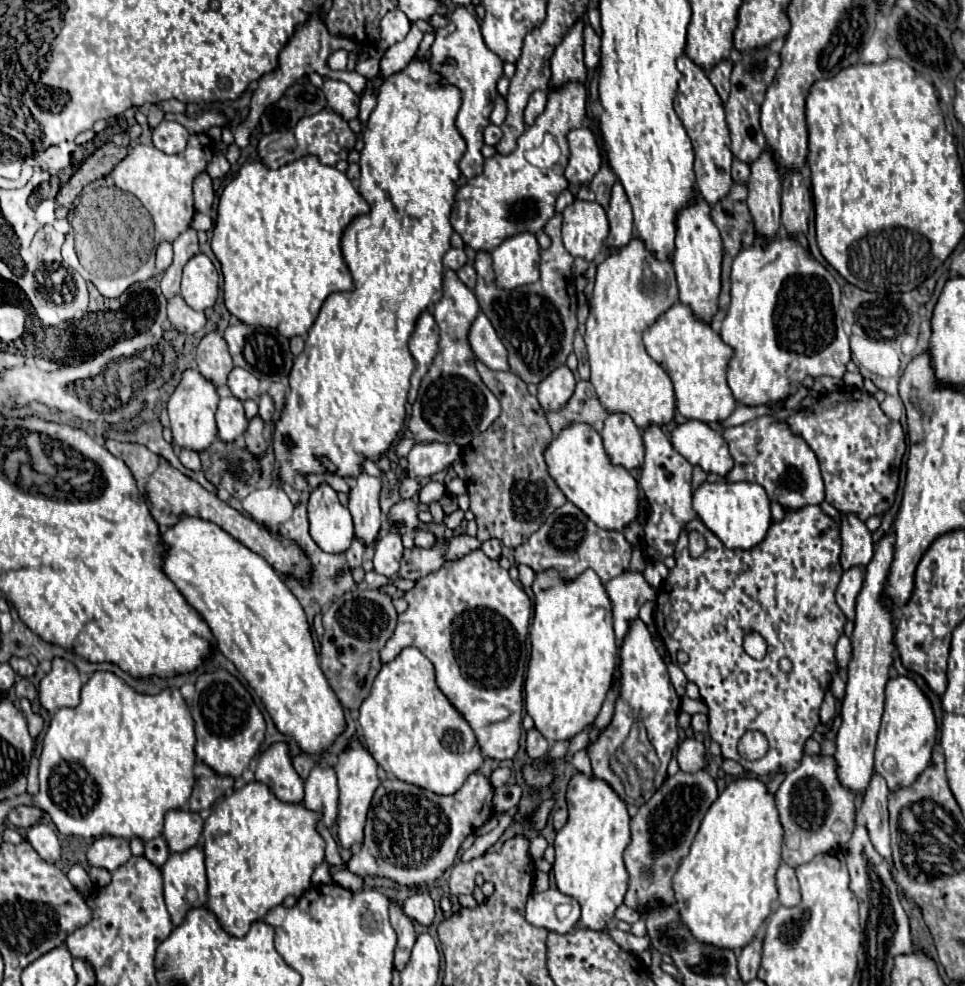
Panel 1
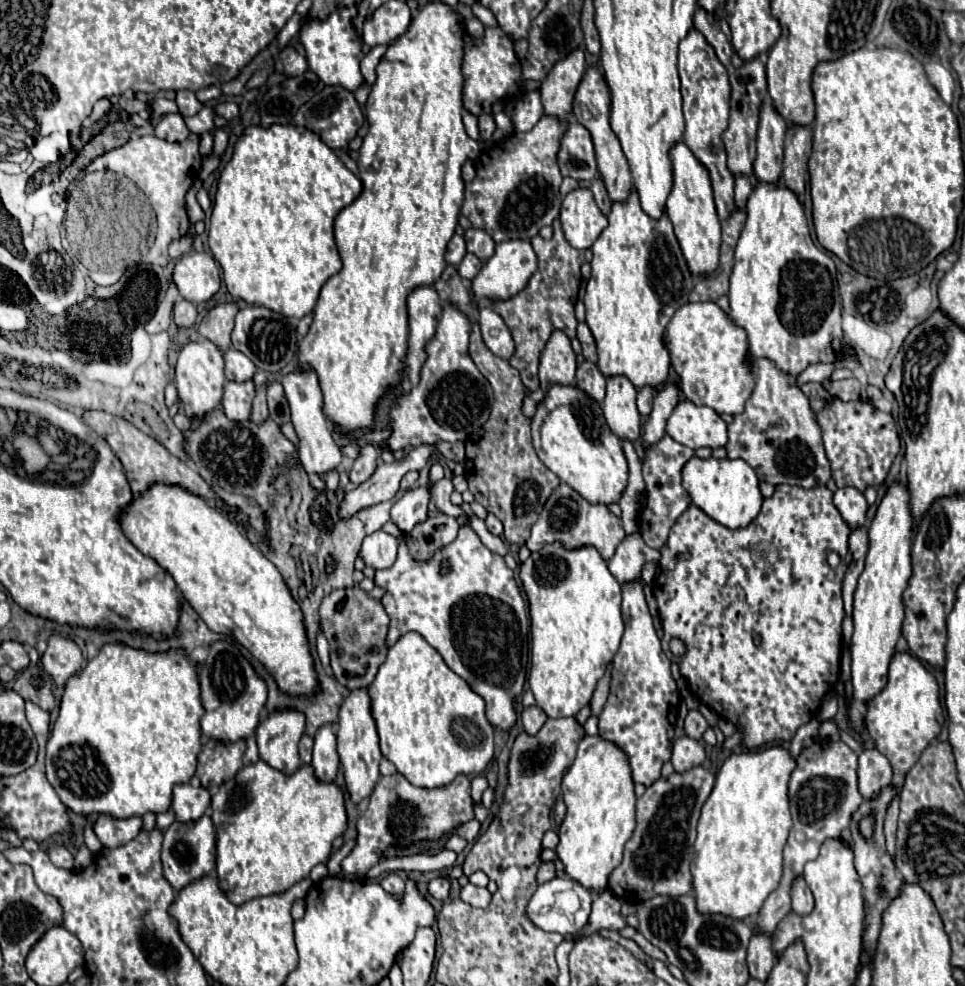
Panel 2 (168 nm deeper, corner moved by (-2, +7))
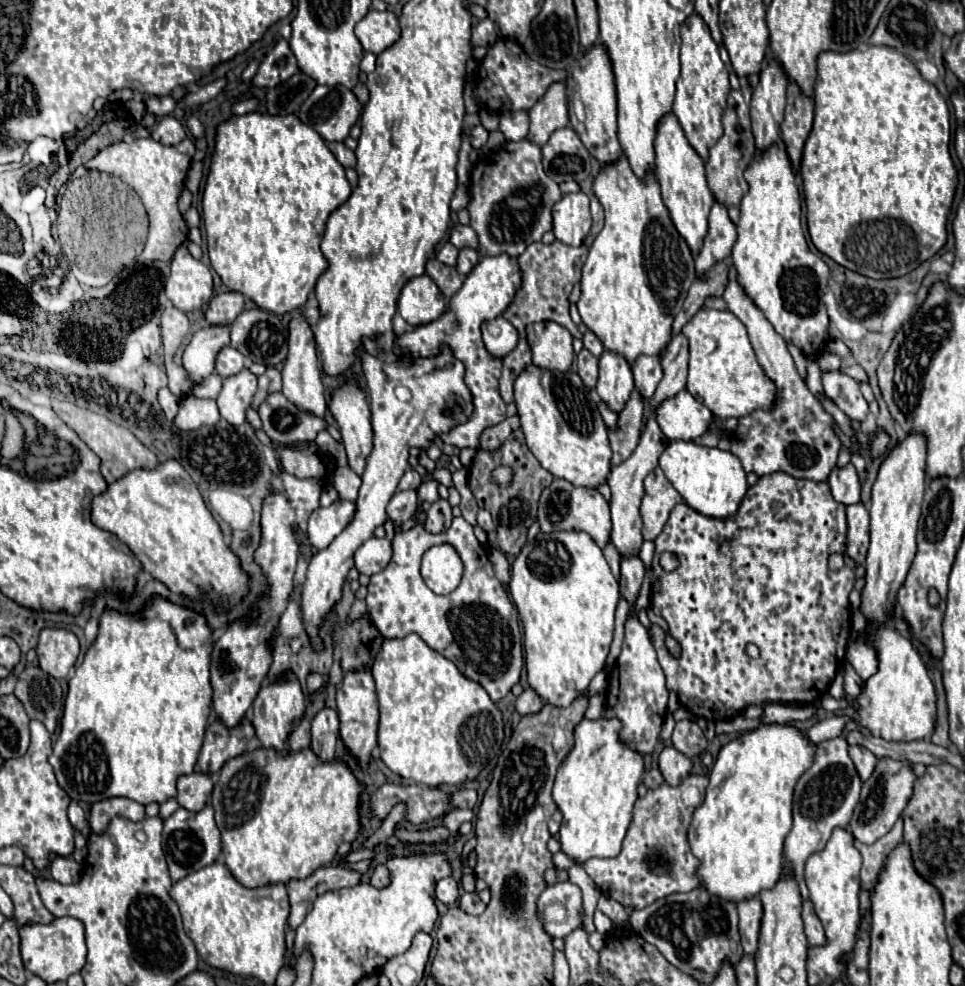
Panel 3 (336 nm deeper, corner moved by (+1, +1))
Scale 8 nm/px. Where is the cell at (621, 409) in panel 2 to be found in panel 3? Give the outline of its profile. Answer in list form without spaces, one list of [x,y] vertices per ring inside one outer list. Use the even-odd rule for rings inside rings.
[[[604,353],[600,355],[600,375],[596,383],[596,391],[602,397],[602,401],[608,403],[610,409],[616,413],[624,409],[632,389],[634,389],[634,379],[632,379],[632,367],[620,353]]]

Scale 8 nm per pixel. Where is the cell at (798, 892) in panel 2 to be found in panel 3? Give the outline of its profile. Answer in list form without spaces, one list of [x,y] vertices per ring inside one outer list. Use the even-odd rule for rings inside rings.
[[[804,901],[804,909],[802,909],[802,919],[804,919],[804,927],[806,927],[806,937],[808,943],[814,945],[826,945],[826,933],[824,927],[820,923],[820,919],[814,913],[814,907],[810,901]]]

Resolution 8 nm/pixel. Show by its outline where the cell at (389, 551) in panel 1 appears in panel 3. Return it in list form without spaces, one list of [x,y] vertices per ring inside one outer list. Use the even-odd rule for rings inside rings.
[[[390,535],[376,539],[370,537],[368,541],[364,541],[360,545],[360,549],[354,553],[354,561],[356,561],[356,569],[358,573],[364,575],[374,575],[380,573],[388,561],[392,557],[392,545],[390,545]]]

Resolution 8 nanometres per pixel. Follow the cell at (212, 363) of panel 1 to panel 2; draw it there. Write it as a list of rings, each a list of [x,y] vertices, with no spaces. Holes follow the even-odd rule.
[[[235,303],[213,307],[197,327],[199,337],[211,339],[211,343],[215,343],[221,351],[227,351],[231,347],[231,331],[233,331],[235,313],[237,313]]]

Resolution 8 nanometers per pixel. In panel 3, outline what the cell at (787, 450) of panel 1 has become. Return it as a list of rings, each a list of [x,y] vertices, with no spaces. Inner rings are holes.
[[[734,265],[728,267],[728,285],[722,299],[726,301],[728,309],[746,325],[758,363],[778,387],[778,399],[772,411],[754,411],[740,419],[738,429],[732,433],[730,451],[740,459],[744,471],[754,471],[758,477],[774,471],[786,471],[800,479],[806,477],[812,481],[824,481],[834,469],[838,451],[842,449],[842,441],[834,431],[836,423],[832,415],[810,393],[806,381],[798,375],[786,341],[772,329],[770,321],[764,317],[764,313],[760,313],[760,309],[756,309],[754,301],[744,293],[744,289],[740,289]]]

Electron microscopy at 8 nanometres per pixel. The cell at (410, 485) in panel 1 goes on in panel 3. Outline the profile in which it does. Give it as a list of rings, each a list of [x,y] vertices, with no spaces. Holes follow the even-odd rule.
[[[410,469],[410,471],[406,471],[406,473],[402,475],[398,489],[402,489],[402,491],[404,491],[404,489],[418,489],[420,483],[422,483],[420,475],[418,475],[414,469]]]

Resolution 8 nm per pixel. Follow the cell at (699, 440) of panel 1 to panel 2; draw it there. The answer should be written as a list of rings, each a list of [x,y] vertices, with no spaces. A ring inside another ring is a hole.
[[[681,401],[667,419],[667,435],[691,449],[717,449],[727,445],[727,423],[709,407]]]

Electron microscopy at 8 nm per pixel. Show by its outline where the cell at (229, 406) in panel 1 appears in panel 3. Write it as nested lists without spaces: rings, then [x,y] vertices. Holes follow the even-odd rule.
[[[242,369],[240,373],[226,377],[222,391],[218,395],[218,409],[222,419],[232,425],[242,425],[246,421],[244,413],[256,393],[258,377],[250,369]]]

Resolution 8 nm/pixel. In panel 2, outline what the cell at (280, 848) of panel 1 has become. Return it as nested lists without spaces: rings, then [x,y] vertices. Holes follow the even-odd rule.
[[[261,759],[255,765],[243,767],[233,779],[217,789],[211,797],[211,821],[217,833],[215,873],[219,877],[219,887],[235,905],[243,905],[255,897],[281,895],[309,877],[309,871],[315,865],[329,859],[333,839],[343,835],[347,827],[343,793],[335,783],[321,783],[313,775],[311,765],[301,765],[297,773],[285,775]]]

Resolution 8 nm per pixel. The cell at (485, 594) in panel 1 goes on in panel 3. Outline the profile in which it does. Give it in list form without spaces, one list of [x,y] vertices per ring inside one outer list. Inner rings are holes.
[[[422,501],[414,517],[416,525],[410,531],[394,535],[390,563],[370,577],[366,605],[372,623],[386,639],[402,639],[410,633],[420,635],[428,647],[454,661],[462,675],[478,681],[492,701],[498,703],[518,683],[524,665],[518,611],[494,577],[486,551],[466,519],[454,517],[448,531],[428,533],[424,529],[426,511],[422,509]],[[440,543],[454,545],[464,563],[462,581],[456,591],[448,595],[436,595],[420,575],[420,559],[424,551]]]

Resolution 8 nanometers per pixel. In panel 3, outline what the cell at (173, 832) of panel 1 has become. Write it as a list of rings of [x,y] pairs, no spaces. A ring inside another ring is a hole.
[[[194,771],[190,775],[180,775],[176,801],[190,811],[200,811],[212,793],[212,785],[214,783],[212,777],[208,777],[208,773]]]

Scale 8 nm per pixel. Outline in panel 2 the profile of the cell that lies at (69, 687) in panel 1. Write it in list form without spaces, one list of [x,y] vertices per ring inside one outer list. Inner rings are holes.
[[[53,635],[47,643],[47,651],[41,657],[41,665],[53,677],[53,681],[63,687],[71,675],[77,675],[83,669],[83,655],[71,639]]]

